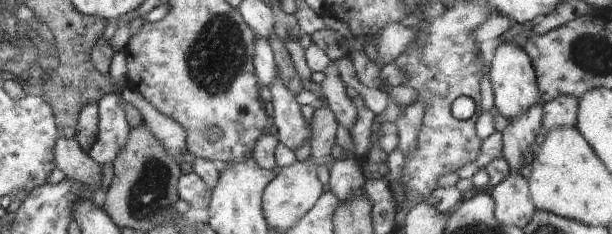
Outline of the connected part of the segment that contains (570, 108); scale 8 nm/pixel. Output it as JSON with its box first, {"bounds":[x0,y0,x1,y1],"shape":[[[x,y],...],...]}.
{"bounds":[543,94,577,131],"shape":[[[562,94],[543,105],[543,130],[548,131],[559,126],[577,126],[576,97]]]}

